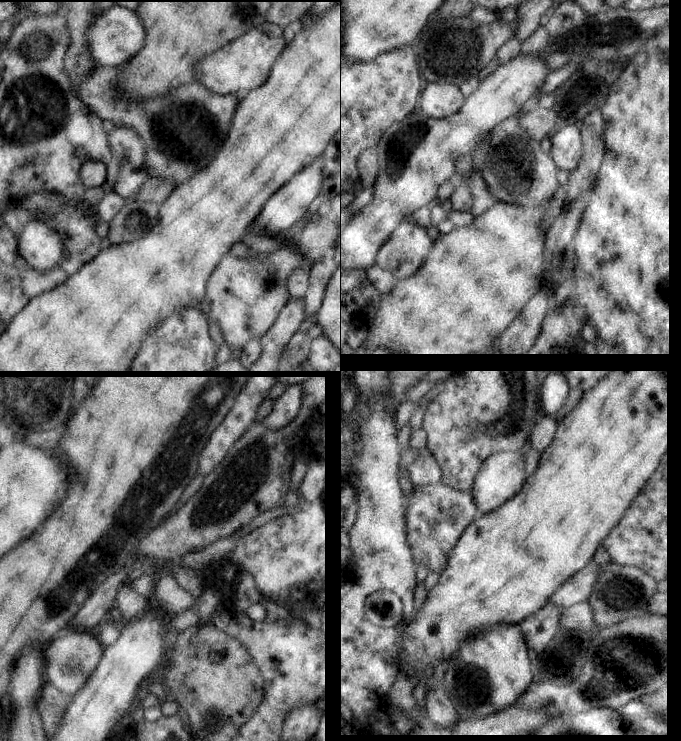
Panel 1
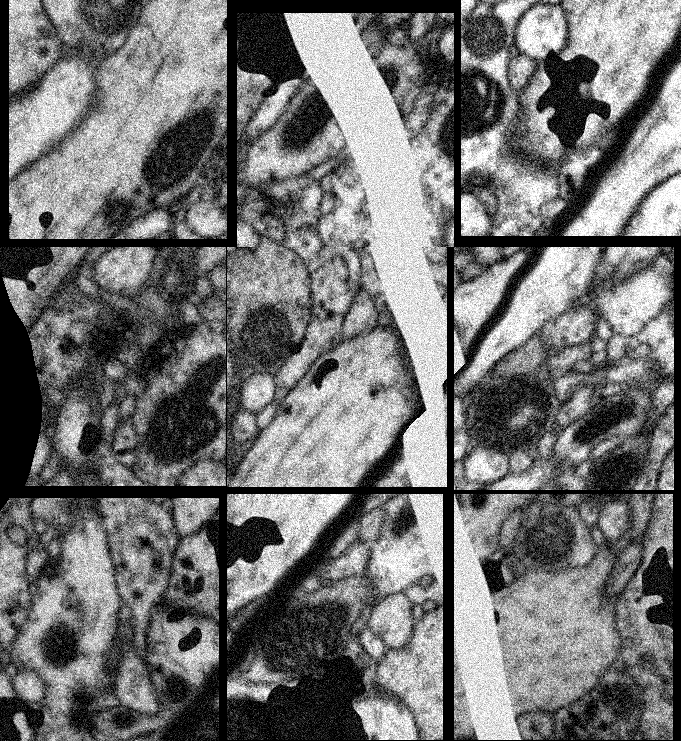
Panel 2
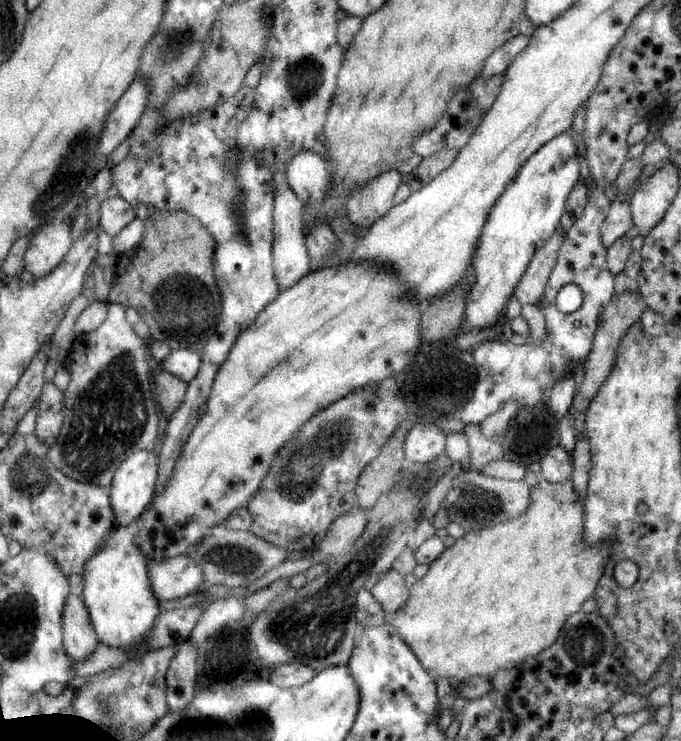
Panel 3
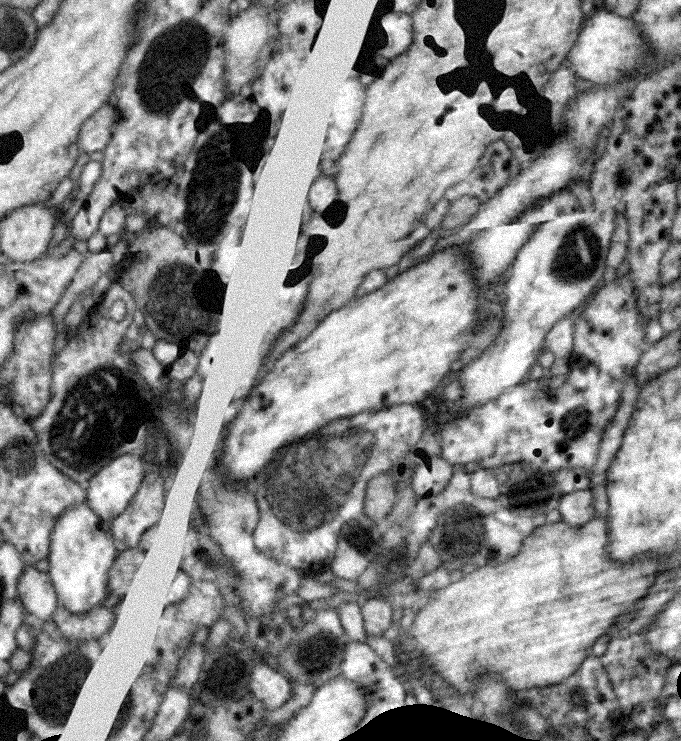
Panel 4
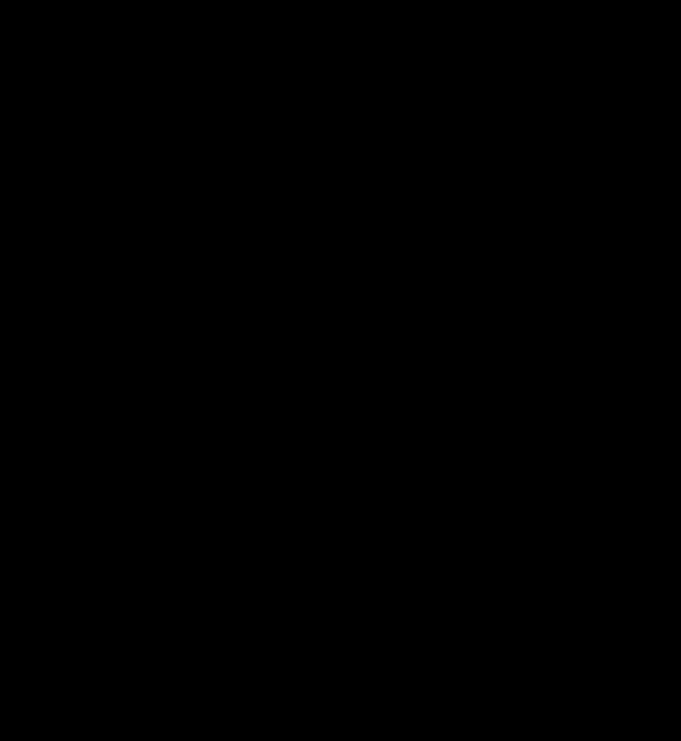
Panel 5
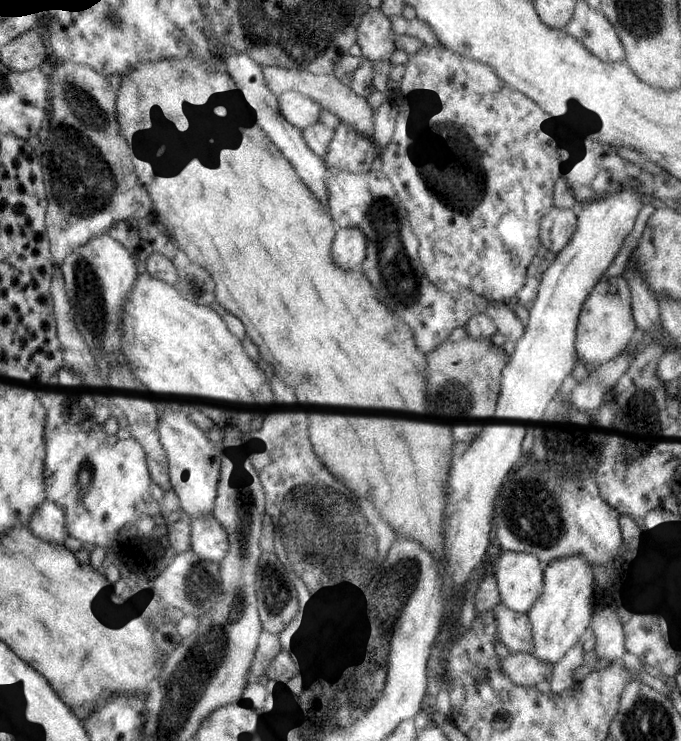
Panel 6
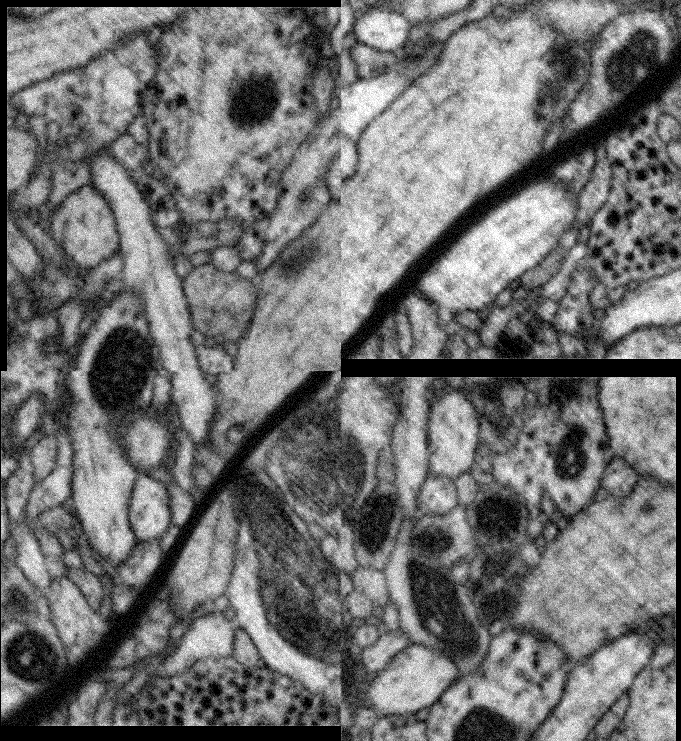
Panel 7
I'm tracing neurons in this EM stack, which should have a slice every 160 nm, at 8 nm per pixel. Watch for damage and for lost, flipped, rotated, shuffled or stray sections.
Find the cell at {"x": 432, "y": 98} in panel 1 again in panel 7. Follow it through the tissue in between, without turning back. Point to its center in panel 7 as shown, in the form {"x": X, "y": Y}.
{"x": 440, "y": 494}

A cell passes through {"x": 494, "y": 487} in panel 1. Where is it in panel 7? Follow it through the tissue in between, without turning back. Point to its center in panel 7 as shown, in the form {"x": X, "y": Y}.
{"x": 152, "y": 516}

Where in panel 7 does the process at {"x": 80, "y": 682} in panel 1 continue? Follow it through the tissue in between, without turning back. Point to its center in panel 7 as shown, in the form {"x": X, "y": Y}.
{"x": 86, "y": 226}

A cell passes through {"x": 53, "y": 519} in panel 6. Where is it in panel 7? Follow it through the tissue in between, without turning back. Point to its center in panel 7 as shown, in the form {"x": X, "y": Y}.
{"x": 618, "y": 480}

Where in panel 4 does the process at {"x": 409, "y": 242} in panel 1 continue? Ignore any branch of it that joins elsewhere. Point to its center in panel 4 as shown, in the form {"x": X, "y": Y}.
{"x": 378, "y": 614}

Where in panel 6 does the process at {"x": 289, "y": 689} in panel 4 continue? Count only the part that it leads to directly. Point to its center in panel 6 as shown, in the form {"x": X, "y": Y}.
{"x": 401, "y": 739}

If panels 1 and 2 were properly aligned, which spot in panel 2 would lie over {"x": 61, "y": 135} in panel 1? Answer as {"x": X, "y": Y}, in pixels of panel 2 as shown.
{"x": 504, "y": 128}

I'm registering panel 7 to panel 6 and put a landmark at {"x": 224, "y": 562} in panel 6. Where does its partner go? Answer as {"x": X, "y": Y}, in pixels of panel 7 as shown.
{"x": 424, "y": 512}

